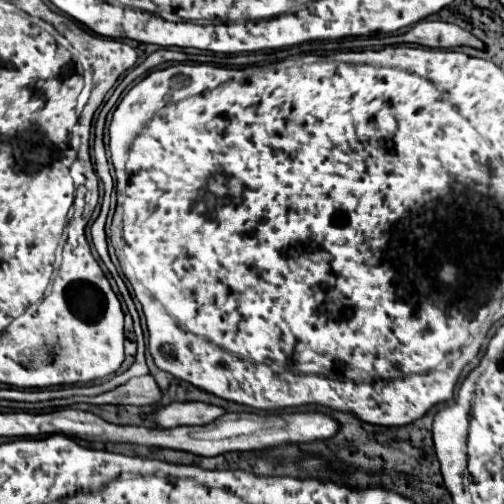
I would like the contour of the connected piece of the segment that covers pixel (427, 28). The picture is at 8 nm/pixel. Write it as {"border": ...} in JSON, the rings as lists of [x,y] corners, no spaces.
{"border":[[[429,20],[415,24],[405,34],[397,34],[395,42],[419,44],[427,48],[455,48],[455,46],[471,46],[477,50],[485,48],[485,44],[477,36],[473,36],[471,32],[463,28],[455,24],[447,24],[447,22],[429,22]]]}

